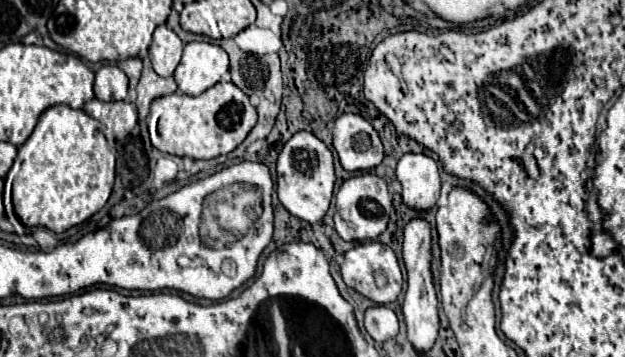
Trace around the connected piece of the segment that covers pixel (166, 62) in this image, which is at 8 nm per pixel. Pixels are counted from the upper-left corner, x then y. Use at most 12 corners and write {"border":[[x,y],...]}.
{"border":[[167,25],[155,29],[149,59],[157,75],[173,75],[181,39]]}

